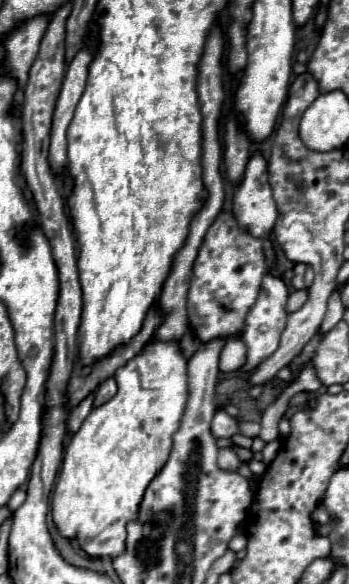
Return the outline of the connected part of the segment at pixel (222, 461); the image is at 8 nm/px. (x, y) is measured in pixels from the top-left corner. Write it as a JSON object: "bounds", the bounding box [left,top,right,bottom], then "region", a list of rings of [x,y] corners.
{"bounds":[217,449,241,471],"region":[[[219,449],[219,459],[217,459],[217,465],[221,467],[221,469],[227,469],[227,471],[237,471],[237,467],[241,465],[241,461],[239,461],[239,457],[235,455],[235,451],[233,449]]]}

